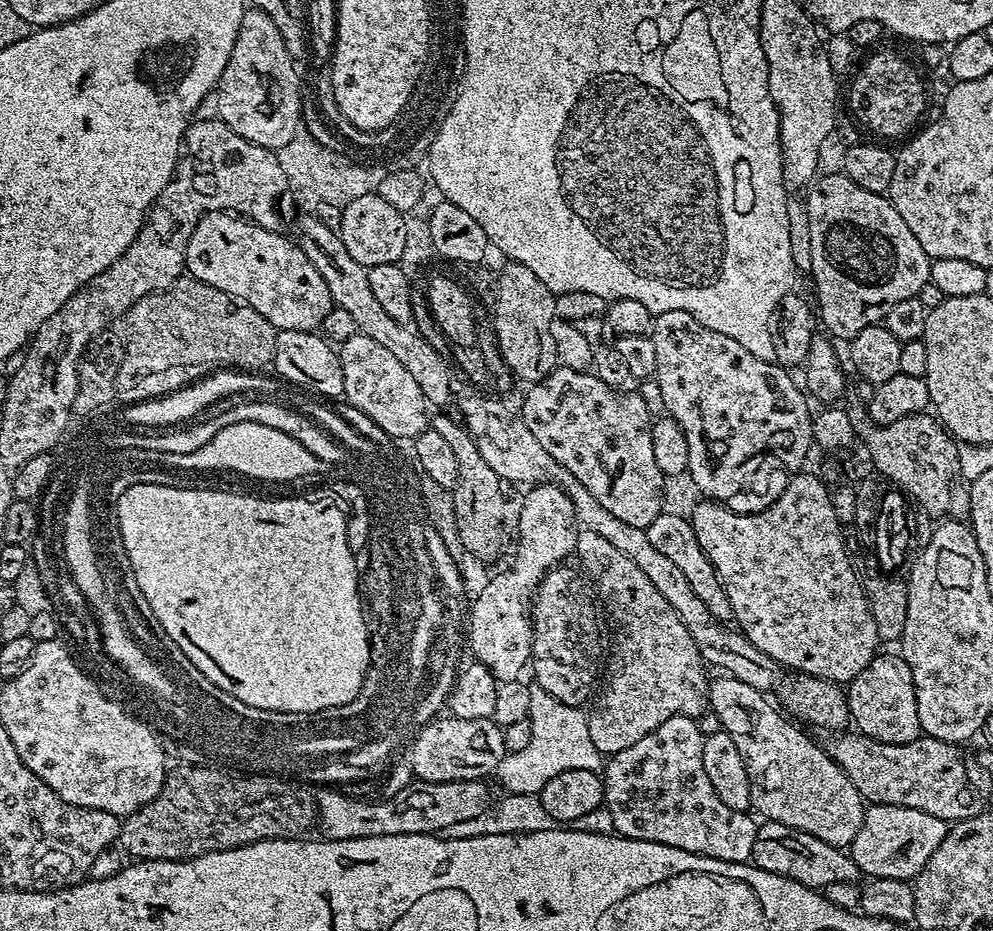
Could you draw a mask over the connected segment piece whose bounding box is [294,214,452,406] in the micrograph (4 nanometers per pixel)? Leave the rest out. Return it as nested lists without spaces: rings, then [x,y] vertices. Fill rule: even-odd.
[[[307,214],[296,224],[294,243],[306,254],[306,258],[310,258],[310,262],[314,262],[318,274],[322,274],[332,295],[333,305],[346,310],[354,318],[359,335],[374,338],[374,342],[382,342],[382,346],[386,346],[386,350],[390,350],[390,354],[394,354],[394,358],[398,358],[398,362],[402,362],[402,366],[414,374],[414,382],[418,382],[429,405],[446,403],[452,396],[452,376],[448,373],[447,362],[430,341],[423,340],[415,332],[415,327],[394,322],[394,318],[386,314],[385,308],[375,300],[370,290],[368,269],[346,254],[346,246],[342,246],[339,231],[324,226],[315,215]]]

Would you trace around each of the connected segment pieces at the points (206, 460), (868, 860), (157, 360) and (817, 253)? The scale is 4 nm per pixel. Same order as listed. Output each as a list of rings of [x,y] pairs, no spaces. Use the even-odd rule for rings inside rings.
[[[238,422],[234,426],[218,428],[214,438],[210,438],[202,450],[194,450],[194,454],[166,454],[164,460],[168,460],[168,470],[178,470],[182,464],[225,464],[225,473],[241,472],[256,480],[274,482],[290,476],[304,480],[322,468],[322,461],[310,454],[302,442],[290,438],[290,434],[282,434],[282,430],[273,430],[258,422]]]
[[[868,804],[862,826],[850,846],[850,854],[861,873],[868,878],[898,878],[911,881],[930,862],[930,854],[942,846],[949,821],[934,818],[922,810],[889,804]]]
[[[192,280],[185,282],[177,282],[172,285],[166,292],[152,292],[149,296],[143,296],[138,302],[134,302],[134,306],[130,306],[126,313],[126,321],[128,320],[128,340],[126,336],[126,347],[124,349],[124,361],[120,363],[120,373],[116,379],[116,400],[125,404],[138,404],[142,400],[152,400],[155,396],[169,396],[171,392],[177,392],[179,388],[185,388],[188,384],[201,380],[203,376],[208,376],[211,372],[219,372],[221,370],[239,370],[241,372],[252,372],[253,370],[264,370],[260,368],[268,368],[272,363],[272,355],[274,354],[274,342],[276,341],[276,333],[278,329],[272,325],[266,318],[262,318],[262,314],[258,314],[258,310],[248,307],[243,302],[237,302],[227,292],[218,290],[209,284],[203,284],[200,280]]]
[[[836,170],[829,176],[821,175],[807,189],[806,207],[809,214],[813,268],[811,283],[816,288],[818,320],[844,342],[851,342],[866,326],[883,321],[887,312],[898,302],[919,297],[922,286],[932,279],[932,261],[926,250],[914,238],[910,226],[902,222],[902,214],[894,210],[887,195],[862,190],[858,182],[850,182],[843,171]]]

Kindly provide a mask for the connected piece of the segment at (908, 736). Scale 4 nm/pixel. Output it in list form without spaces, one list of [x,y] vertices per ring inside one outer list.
[[[878,654],[846,685],[848,714],[855,731],[887,744],[905,744],[920,737],[918,698],[908,663],[899,654]]]

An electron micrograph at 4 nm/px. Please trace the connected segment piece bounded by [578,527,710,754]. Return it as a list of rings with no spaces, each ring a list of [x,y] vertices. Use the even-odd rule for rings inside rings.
[[[589,528],[579,529],[578,544],[582,549],[579,553],[579,567],[589,581],[597,580],[596,588],[601,592],[599,603],[602,608],[604,603],[609,618],[616,623],[616,653],[608,660],[608,681],[596,700],[596,709],[587,713],[590,738],[594,741],[594,746],[602,754],[611,754],[626,750],[626,746],[634,746],[638,738],[646,738],[646,734],[662,726],[666,718],[699,718],[709,707],[710,672],[702,654],[699,653],[698,646],[690,636],[690,631],[686,628],[686,623],[682,622],[678,612],[670,606],[661,591],[650,582],[630,557],[622,554],[613,543],[606,542],[602,534]]]

